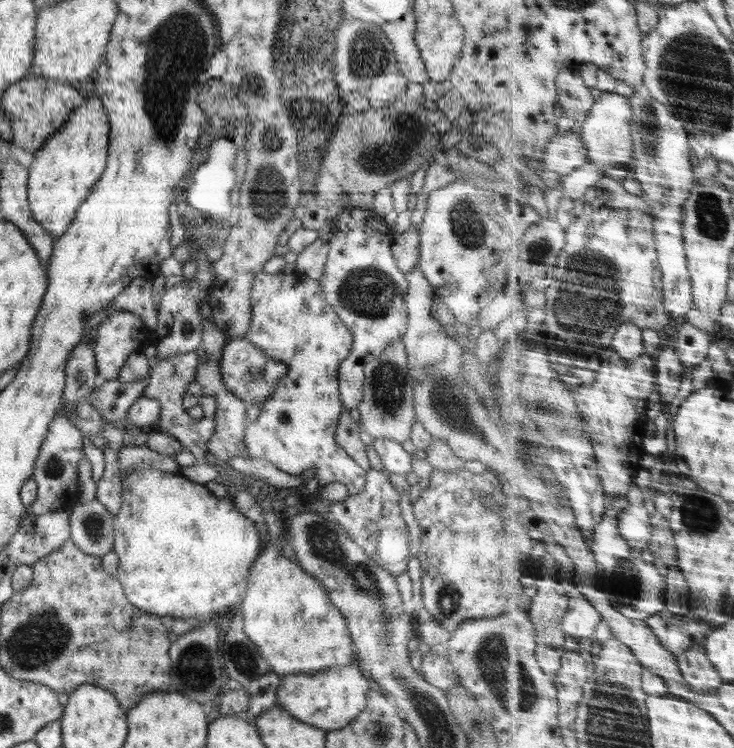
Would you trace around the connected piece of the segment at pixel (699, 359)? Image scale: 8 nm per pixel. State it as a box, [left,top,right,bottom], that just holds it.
[678,323,713,370]

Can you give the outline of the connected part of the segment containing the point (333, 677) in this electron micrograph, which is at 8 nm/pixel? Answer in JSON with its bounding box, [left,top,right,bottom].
[276,661,375,731]

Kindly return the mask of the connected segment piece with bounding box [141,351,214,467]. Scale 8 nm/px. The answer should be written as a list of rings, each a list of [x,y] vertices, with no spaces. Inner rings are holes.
[[[192,351],[172,355],[172,357],[170,355],[168,357],[158,357],[156,361],[152,362],[148,384],[141,395],[141,397],[154,399],[160,403],[160,418],[156,428],[182,443],[185,450],[176,453],[175,461],[183,467],[205,460],[205,456],[208,454],[206,445],[214,434],[214,419],[203,416],[200,403],[198,403],[194,412],[188,411],[182,406],[182,400],[187,395],[187,384],[194,382],[194,375],[196,375],[198,365],[202,362],[200,354],[201,351]]]

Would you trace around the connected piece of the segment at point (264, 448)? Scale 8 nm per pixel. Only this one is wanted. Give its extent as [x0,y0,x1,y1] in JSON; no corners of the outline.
[246,270,367,496]

